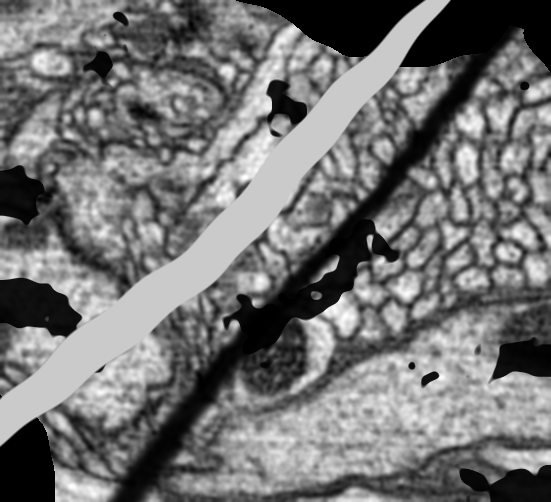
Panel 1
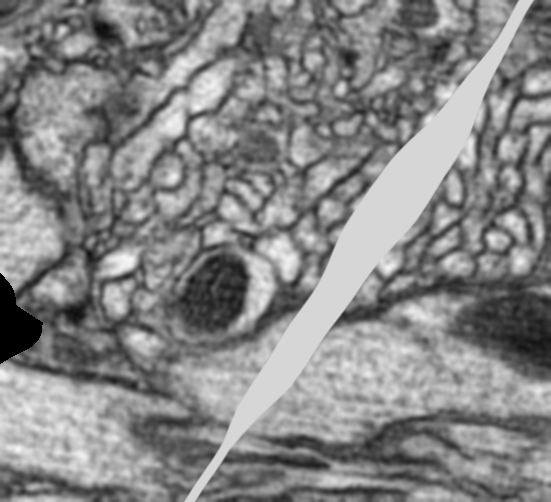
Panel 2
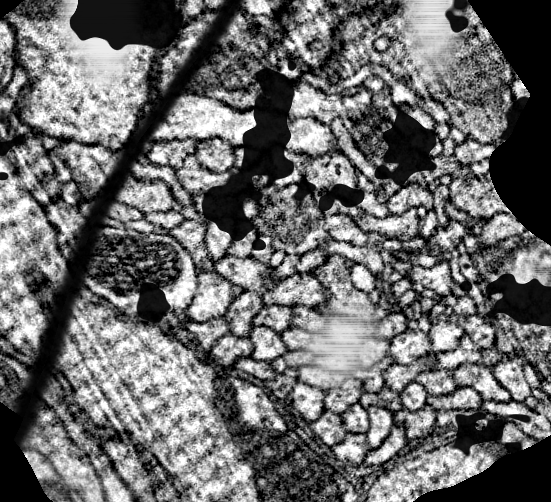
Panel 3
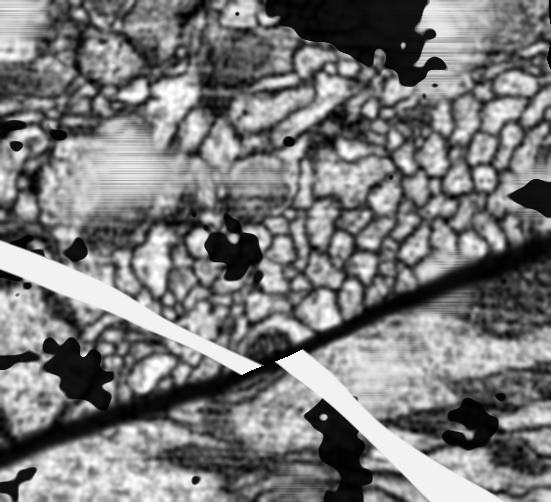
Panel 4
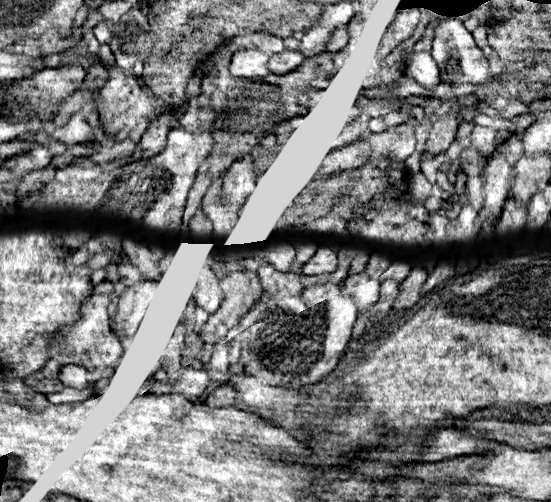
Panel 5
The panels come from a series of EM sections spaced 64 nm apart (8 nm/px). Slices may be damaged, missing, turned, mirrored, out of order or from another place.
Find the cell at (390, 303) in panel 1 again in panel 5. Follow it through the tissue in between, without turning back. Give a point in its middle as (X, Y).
(410, 289)

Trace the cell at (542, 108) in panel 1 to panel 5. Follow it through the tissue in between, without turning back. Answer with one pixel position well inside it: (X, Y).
(529, 176)

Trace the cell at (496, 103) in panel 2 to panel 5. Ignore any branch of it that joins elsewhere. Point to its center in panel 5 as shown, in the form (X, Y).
(495, 179)

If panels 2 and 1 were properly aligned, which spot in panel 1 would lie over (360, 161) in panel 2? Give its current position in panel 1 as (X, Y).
(410, 216)

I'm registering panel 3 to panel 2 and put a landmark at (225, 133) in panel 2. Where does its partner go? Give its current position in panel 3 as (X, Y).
(286, 183)

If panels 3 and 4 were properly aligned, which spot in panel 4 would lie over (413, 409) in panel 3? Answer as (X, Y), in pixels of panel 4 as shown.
(496, 181)

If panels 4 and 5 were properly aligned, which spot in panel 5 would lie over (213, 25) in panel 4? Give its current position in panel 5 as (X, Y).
(223, 72)

